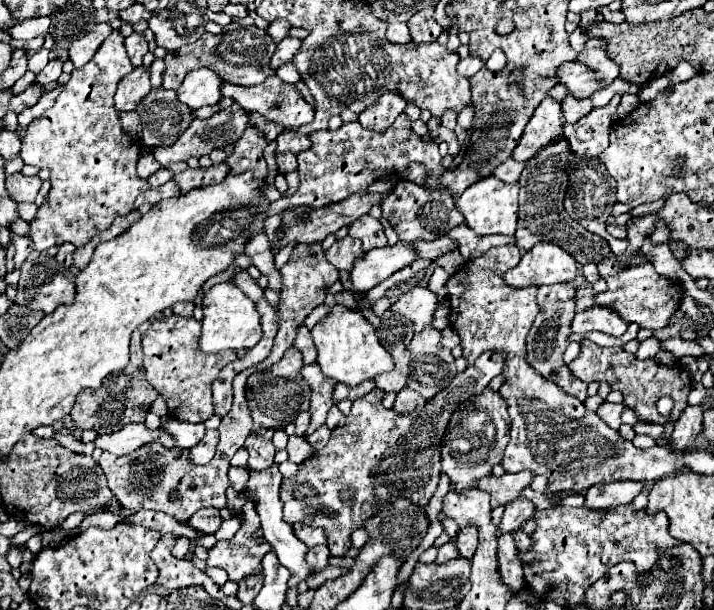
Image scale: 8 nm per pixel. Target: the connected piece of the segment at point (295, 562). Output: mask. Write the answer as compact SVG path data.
M271 464L267 470L261 470L261 472L255 472L255 470L249 470L249 480L243 488L243 494L255 502L255 510L261 518L261 528L265 532L265 540L271 544L273 552L277 554L279 562L291 572L291 578L289 578L289 588L297 588L299 582L307 580L309 576L315 574L315 570L305 562L305 554L309 552L309 548L293 534L293 526L287 524L283 520L283 504L281 504L281 498L279 498L279 486L281 486L281 472L277 468L277 464Z

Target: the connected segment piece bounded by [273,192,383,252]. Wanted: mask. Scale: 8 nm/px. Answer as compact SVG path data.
M363 192L363 194L353 194L337 204L329 204L325 208L319 208L319 210L309 210L309 208L295 208L295 210L287 210L283 212L283 226L281 230L285 232L285 238L283 240L277 240L277 246L273 252L279 252L283 246L287 246L291 240L299 242L299 244L313 244L313 242L323 242L327 234L335 234L339 228L343 226L351 226L357 218L369 214L369 210L383 200L383 194L369 194L369 192Z

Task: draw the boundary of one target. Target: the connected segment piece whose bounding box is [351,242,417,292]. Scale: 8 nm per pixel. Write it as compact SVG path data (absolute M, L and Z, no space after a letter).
M397 242L395 246L383 246L369 250L365 258L359 258L351 270L351 282L355 292L367 292L381 284L391 274L411 266L417 260L417 252L411 244Z

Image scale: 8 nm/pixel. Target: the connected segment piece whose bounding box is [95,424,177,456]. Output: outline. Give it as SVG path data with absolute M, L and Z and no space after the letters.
M127 424L125 428L121 428L115 434L97 436L95 446L101 450L107 450L111 454L123 456L123 454L131 454L133 450L137 450L149 442L159 442L167 450L177 446L177 442L173 440L173 436L169 436L169 432L165 432L163 428L149 430L145 424Z

